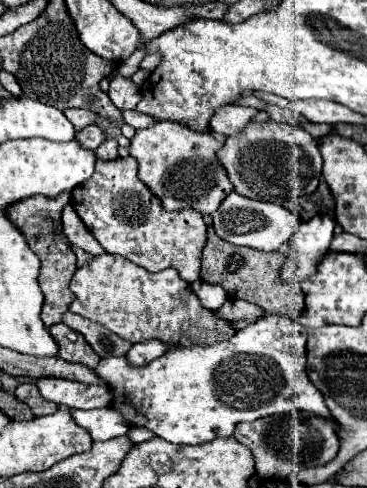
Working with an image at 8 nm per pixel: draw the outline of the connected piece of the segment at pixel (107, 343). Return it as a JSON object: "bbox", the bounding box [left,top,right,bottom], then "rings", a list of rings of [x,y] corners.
{"bbox":[61,312,131,358],"rings":[[[65,312],[63,314],[63,320],[61,320],[65,326],[69,326],[71,330],[77,330],[79,334],[85,336],[85,340],[91,344],[91,348],[101,356],[101,358],[107,358],[107,356],[125,356],[131,348],[131,342],[113,334],[111,330],[79,316],[79,314],[73,314],[73,312]]]}

